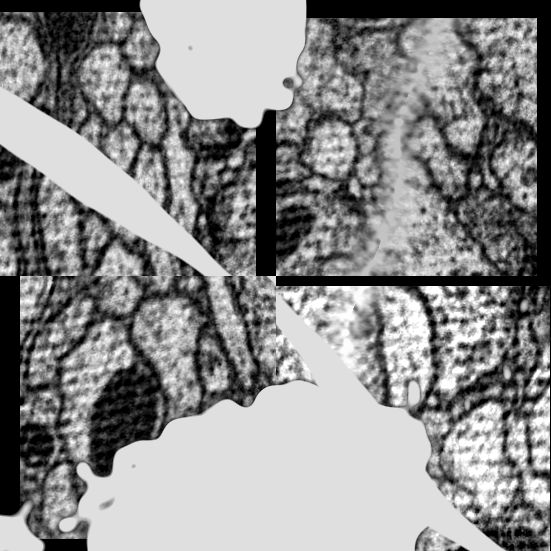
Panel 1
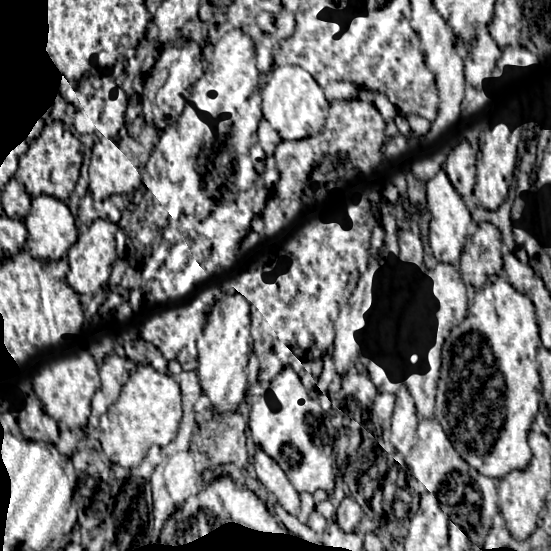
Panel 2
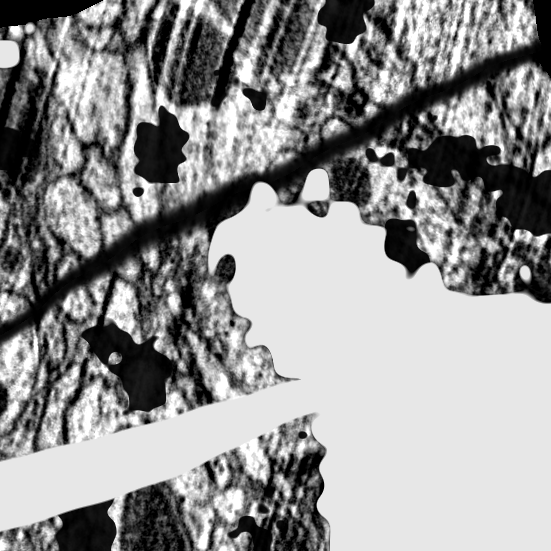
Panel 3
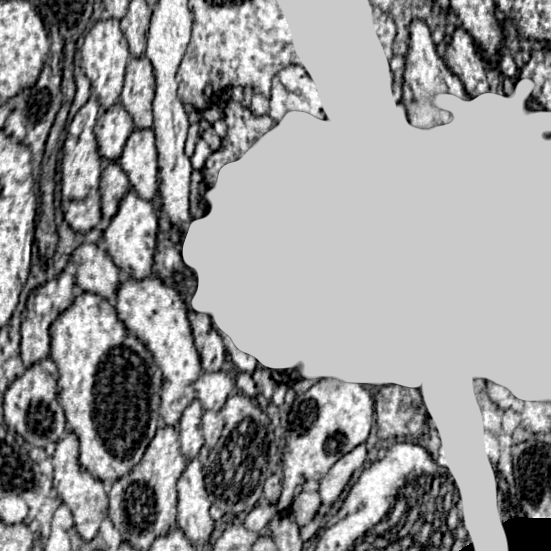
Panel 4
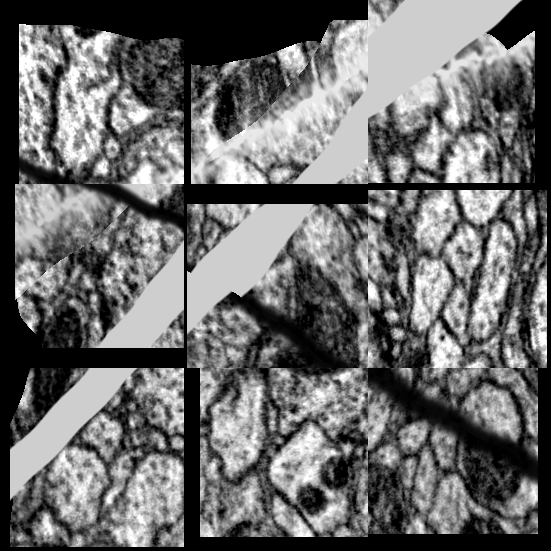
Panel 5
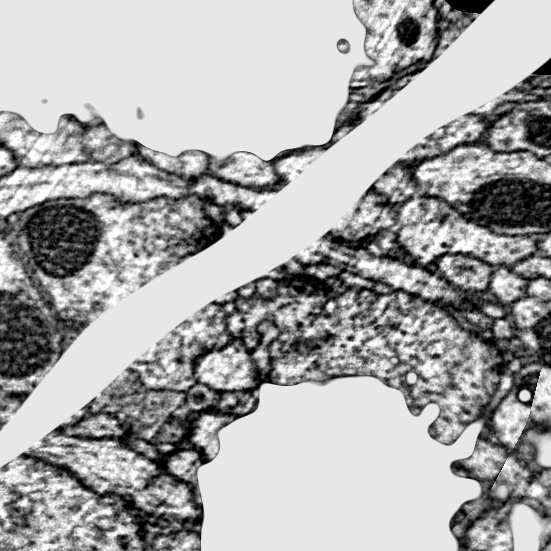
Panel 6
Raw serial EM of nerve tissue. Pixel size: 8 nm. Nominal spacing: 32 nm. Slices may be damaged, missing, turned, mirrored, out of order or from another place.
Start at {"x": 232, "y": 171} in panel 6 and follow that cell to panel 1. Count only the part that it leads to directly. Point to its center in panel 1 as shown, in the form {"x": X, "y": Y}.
{"x": 148, "y": 175}

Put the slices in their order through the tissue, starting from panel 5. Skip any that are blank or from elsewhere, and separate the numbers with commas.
5, 2, 3, 4, 1, 6

